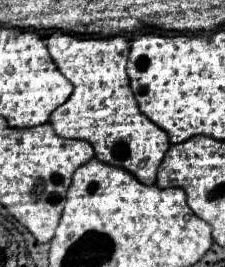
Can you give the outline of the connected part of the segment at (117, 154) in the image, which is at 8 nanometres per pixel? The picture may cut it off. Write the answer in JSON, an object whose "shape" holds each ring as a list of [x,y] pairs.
{"shape":[[[56,31],[48,37],[48,51],[62,75],[74,85],[68,101],[50,117],[56,135],[88,141],[96,151],[96,159],[114,167],[124,167],[140,183],[152,185],[158,165],[170,147],[170,139],[158,125],[140,113],[134,101],[126,77],[130,43],[124,37],[80,39]]]}

